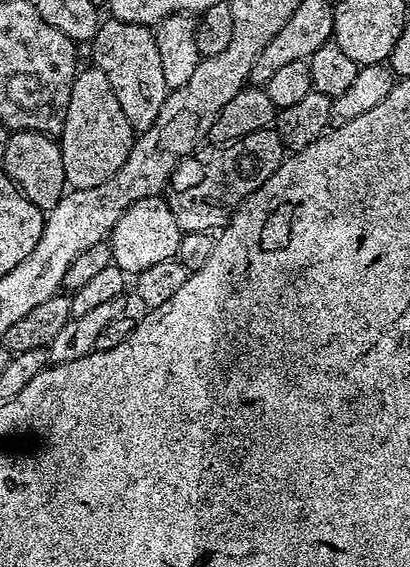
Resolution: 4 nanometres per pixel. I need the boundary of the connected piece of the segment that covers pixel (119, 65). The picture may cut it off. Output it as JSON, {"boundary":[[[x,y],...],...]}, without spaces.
{"boundary":[[[106,18],[99,23],[98,33],[89,48],[94,55],[93,67],[104,70],[133,131],[138,134],[147,132],[152,122],[156,122],[156,114],[160,114],[160,106],[164,106],[168,95],[153,31],[145,24],[125,24]]]}

